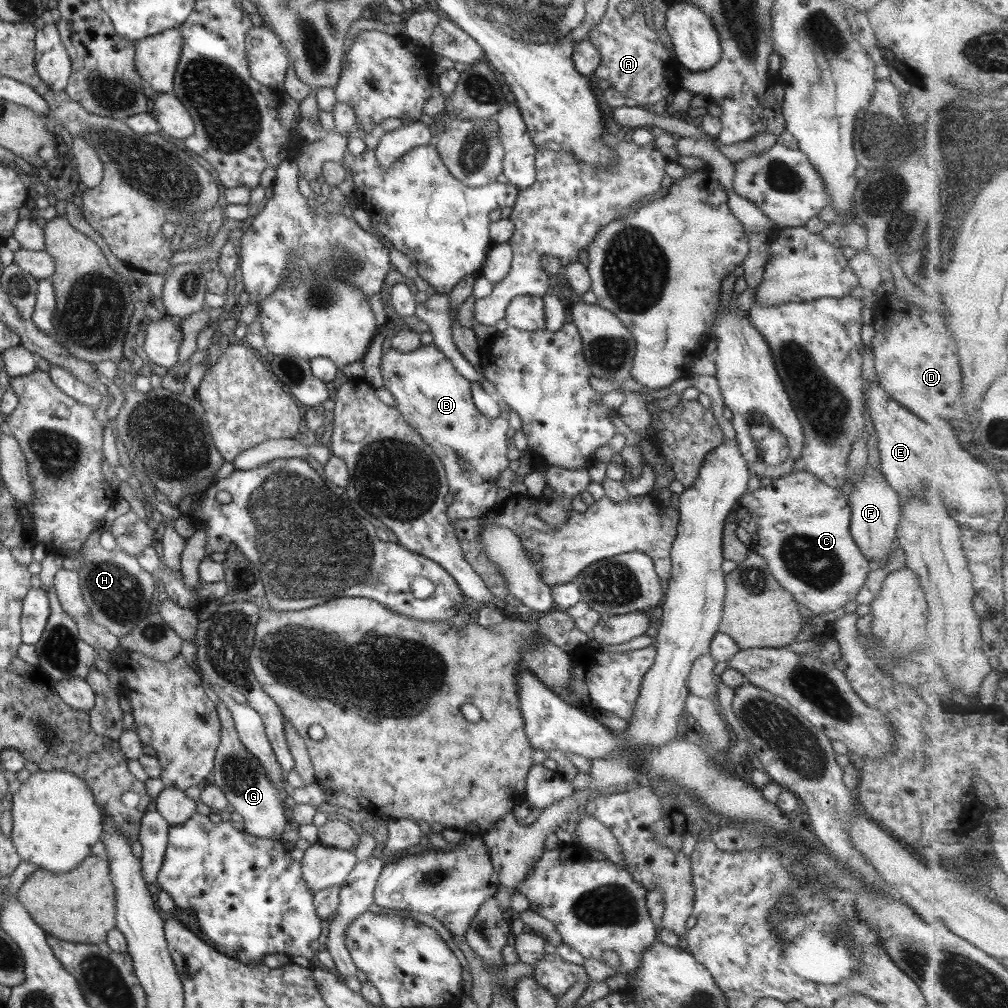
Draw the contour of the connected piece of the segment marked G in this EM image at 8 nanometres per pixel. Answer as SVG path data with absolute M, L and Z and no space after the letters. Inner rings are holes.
M218 700L215 704L220 722L220 741L214 750L214 763L211 772L211 783L215 785L233 806L234 811L241 816L244 822L244 831L256 837L273 840L280 839L286 819L283 817L282 796L268 779L258 760L250 755L236 734L230 712Z

